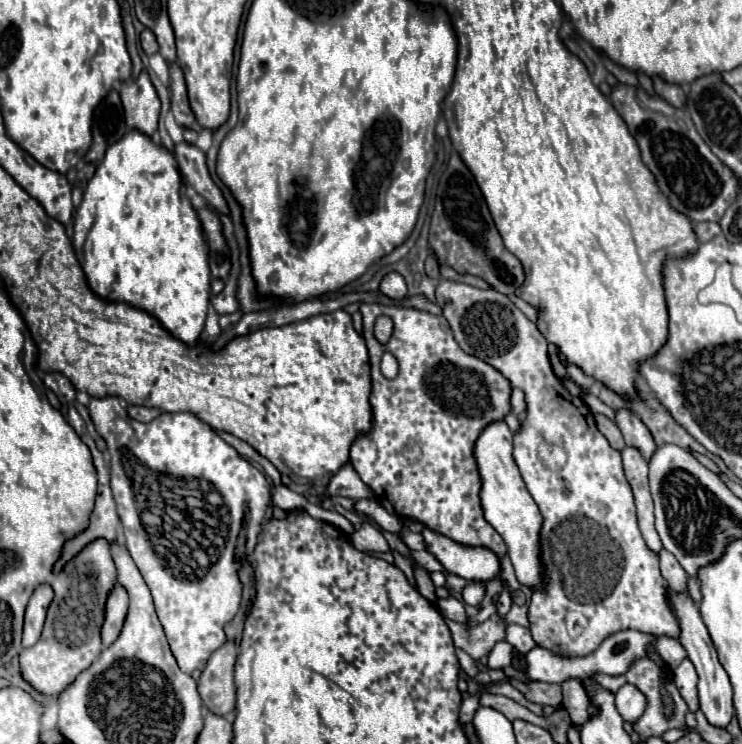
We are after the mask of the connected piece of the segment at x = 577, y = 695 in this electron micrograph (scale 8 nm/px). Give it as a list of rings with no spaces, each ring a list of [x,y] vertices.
[[[571,679],[561,685],[563,687],[563,707],[567,709],[569,717],[573,723],[583,725],[589,721],[587,705],[589,705],[589,695],[579,679]]]

